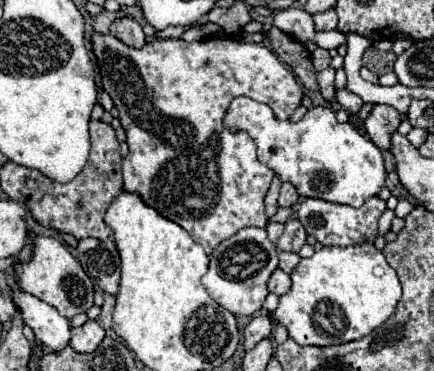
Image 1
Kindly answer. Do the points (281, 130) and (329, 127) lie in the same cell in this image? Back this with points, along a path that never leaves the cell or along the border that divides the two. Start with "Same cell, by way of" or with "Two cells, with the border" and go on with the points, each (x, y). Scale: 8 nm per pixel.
Same cell, by way of (311, 125)

